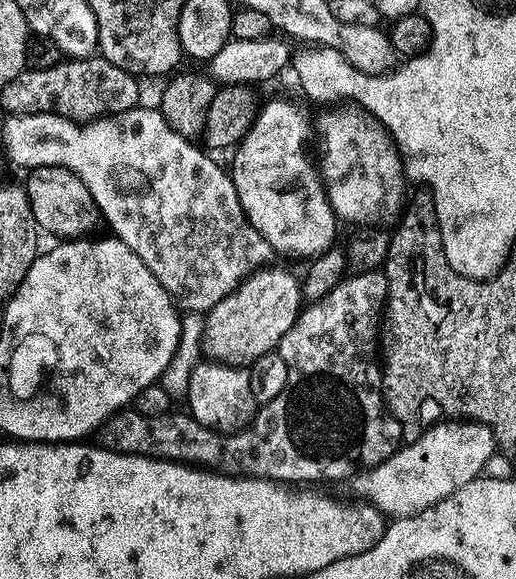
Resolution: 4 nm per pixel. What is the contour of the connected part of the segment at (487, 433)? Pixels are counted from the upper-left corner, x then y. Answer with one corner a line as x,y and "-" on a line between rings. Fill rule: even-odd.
440,420
434,426
427,427
420,438
400,445
393,456
389,456
381,464
370,467
358,475
359,490
364,499
375,506
380,514
392,519
405,518
408,514
416,514
442,498
448,498
455,490
480,477
487,466
487,461
497,454
497,443
489,427
478,420

